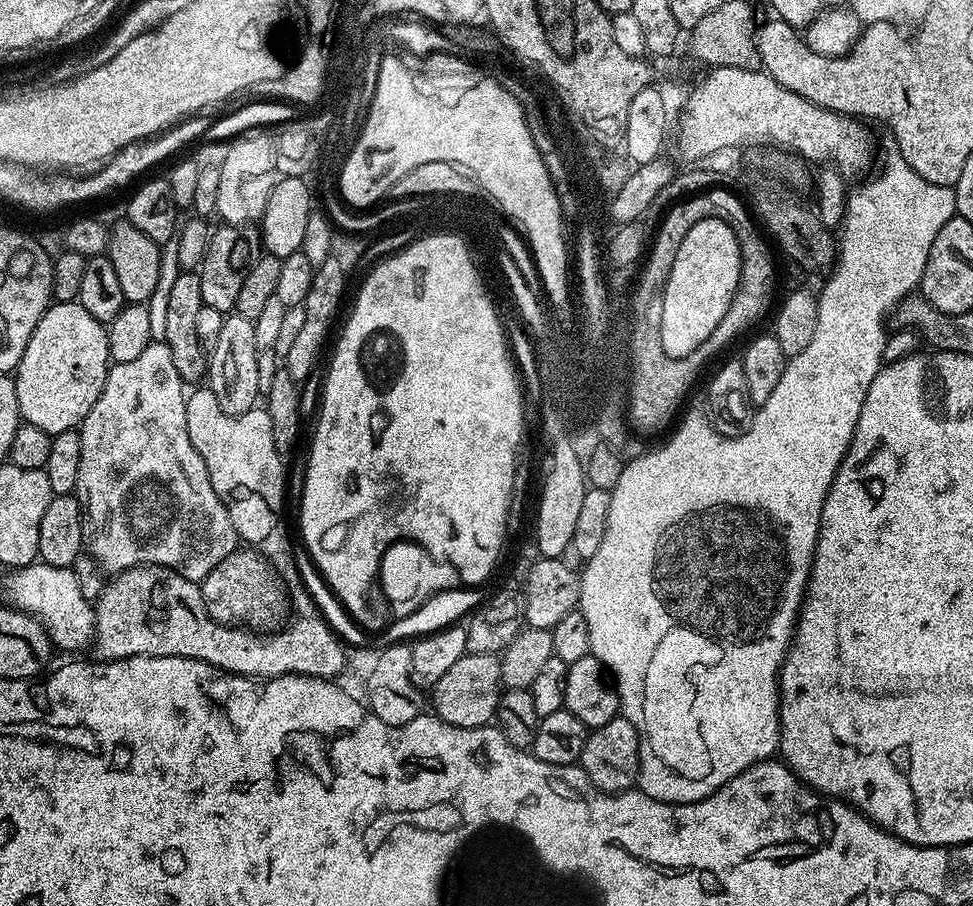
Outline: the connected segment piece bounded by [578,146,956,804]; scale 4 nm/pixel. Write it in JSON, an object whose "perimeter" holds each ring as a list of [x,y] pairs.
{"perimeter":[[[894,146],[884,156],[885,164],[877,176],[869,175],[865,184],[853,187],[846,197],[844,221],[838,229],[838,251],[835,263],[827,273],[828,281],[818,292],[818,326],[814,326],[814,338],[802,354],[791,357],[785,363],[784,373],[774,386],[774,394],[755,409],[750,423],[741,436],[723,436],[715,432],[700,416],[688,416],[684,425],[665,442],[661,448],[645,450],[638,458],[627,461],[621,470],[618,484],[611,490],[610,518],[606,518],[606,535],[594,558],[584,565],[579,573],[580,603],[578,611],[586,618],[590,628],[590,654],[598,658],[614,681],[620,697],[620,712],[634,726],[640,739],[639,791],[650,798],[667,804],[693,804],[712,796],[730,778],[742,774],[752,764],[773,759],[780,747],[780,667],[784,655],[792,645],[792,633],[800,605],[808,586],[808,575],[812,569],[812,556],[816,553],[816,540],[820,536],[820,519],[824,499],[828,497],[836,472],[848,453],[858,416],[862,414],[862,402],[866,402],[866,390],[885,363],[884,347],[889,333],[884,332],[884,319],[889,319],[896,305],[913,295],[920,287],[920,279],[926,270],[926,258],[930,258],[930,246],[946,222],[956,215],[956,189],[934,186],[926,182],[902,158]]]}

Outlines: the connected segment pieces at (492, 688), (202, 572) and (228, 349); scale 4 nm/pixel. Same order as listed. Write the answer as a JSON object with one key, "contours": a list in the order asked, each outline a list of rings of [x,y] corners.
{"contours":[[[[468,652],[430,689],[430,708],[439,720],[463,728],[483,728],[493,723],[496,709],[500,706],[500,656]]],[[[154,342],[146,346],[146,351],[134,362],[112,364],[108,369],[106,386],[102,386],[102,394],[98,394],[98,402],[94,402],[94,410],[86,414],[84,421],[78,429],[82,442],[82,462],[78,462],[78,482],[74,495],[78,498],[82,510],[82,538],[84,539],[84,552],[92,555],[108,574],[123,572],[125,568],[137,568],[139,564],[165,564],[182,574],[187,580],[203,582],[224,559],[237,551],[238,544],[228,540],[216,552],[216,532],[232,532],[232,523],[226,514],[226,506],[214,494],[214,486],[210,482],[210,474],[206,474],[206,462],[202,462],[202,454],[194,450],[194,442],[190,442],[190,434],[186,430],[186,382],[178,374],[174,366],[174,358],[170,354],[170,346],[163,342]]],[[[228,314],[223,317],[220,329],[216,332],[216,341],[210,344],[206,386],[218,398],[218,406],[226,414],[237,416],[246,414],[246,410],[257,407],[262,389],[258,382],[258,356],[260,351],[254,342],[254,326],[250,318],[239,314]]]]}

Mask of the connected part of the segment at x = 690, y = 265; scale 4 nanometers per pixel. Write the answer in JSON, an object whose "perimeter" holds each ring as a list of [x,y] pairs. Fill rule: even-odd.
{"perimeter":[[[718,217],[706,218],[691,227],[678,246],[662,302],[662,350],[667,356],[689,356],[729,309],[740,285],[740,256],[734,230]]]}

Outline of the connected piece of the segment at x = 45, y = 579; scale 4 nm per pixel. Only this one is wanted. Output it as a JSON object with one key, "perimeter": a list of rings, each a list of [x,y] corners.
{"perimeter":[[[37,562],[7,573],[4,596],[11,607],[28,612],[48,631],[53,645],[64,652],[76,652],[93,643],[96,635],[96,612],[91,599],[84,597],[84,588],[72,568],[59,568]]]}

